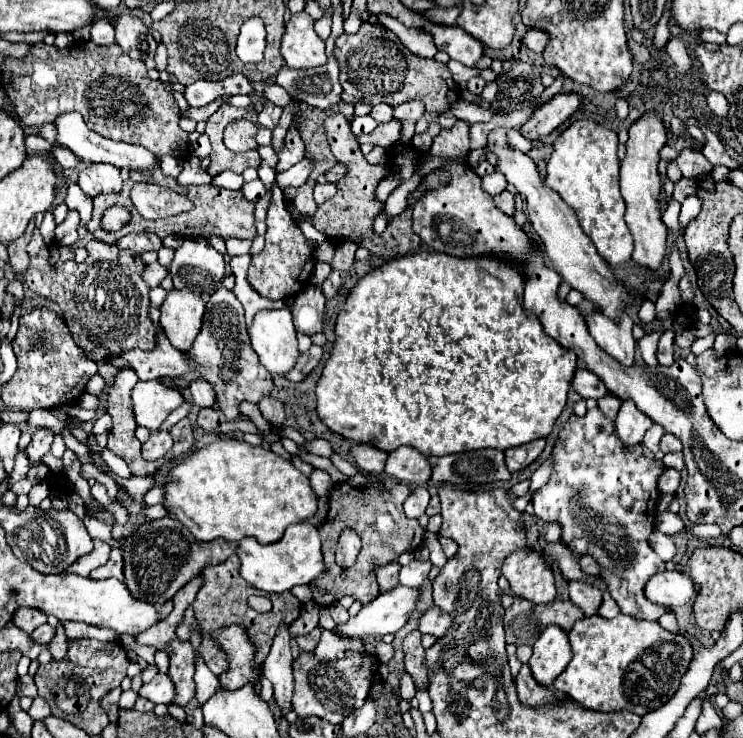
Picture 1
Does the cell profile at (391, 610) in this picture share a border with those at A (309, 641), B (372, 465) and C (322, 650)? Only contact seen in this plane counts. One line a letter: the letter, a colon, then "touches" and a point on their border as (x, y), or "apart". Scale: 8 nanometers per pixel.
A: apart
B: apart
C: touches (354, 637)

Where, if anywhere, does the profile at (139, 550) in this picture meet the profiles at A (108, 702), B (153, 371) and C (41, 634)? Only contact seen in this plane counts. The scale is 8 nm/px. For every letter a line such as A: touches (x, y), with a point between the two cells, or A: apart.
A: apart
B: apart
C: apart

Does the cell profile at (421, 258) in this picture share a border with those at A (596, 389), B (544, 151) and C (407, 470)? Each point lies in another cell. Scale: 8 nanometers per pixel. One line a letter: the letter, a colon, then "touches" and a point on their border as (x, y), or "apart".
A: touches (572, 374)
B: apart
C: touches (412, 447)

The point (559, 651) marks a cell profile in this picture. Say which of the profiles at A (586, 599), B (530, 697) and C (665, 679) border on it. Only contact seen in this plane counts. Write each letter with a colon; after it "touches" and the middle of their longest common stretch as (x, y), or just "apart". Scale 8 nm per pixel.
A: apart
B: touches (535, 679)
C: touches (567, 663)

